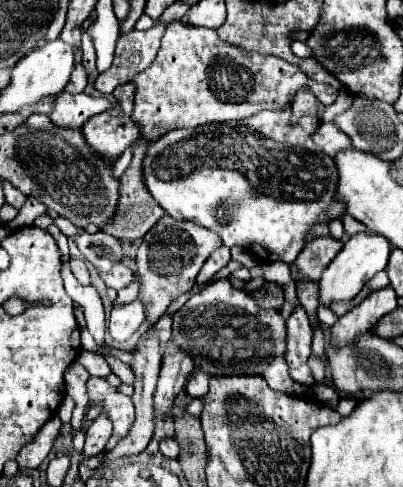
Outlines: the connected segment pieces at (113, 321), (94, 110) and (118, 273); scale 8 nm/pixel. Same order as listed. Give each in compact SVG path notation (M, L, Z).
M139 299L127 305L115 305L109 317L109 331L115 341L127 341L145 321L145 305Z
M61 93L49 117L53 125L65 127L65 129L81 129L91 117L107 111L109 107L111 103L105 97L91 97L85 93L79 93L79 95Z
M121 263L121 265L115 265L111 273L101 273L101 277L107 283L107 287L113 287L115 291L119 291L119 289L123 289L131 281L133 271Z

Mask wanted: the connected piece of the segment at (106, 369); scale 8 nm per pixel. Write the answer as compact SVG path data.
M81 351L79 353L79 357L77 357L77 361L91 373L91 375L97 375L97 377L107 377L107 375L111 375L113 371L111 371L111 367L109 367L109 363L101 357L101 355L97 355L97 353L89 353L89 351Z

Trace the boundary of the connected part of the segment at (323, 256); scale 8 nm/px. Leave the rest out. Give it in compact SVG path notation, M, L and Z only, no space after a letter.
M331 235L315 239L313 243L305 245L305 249L299 253L295 263L291 265L291 277L297 281L299 275L303 275L309 281L319 281L323 269L327 269L329 261L335 259L341 247L343 247L343 241L333 239Z

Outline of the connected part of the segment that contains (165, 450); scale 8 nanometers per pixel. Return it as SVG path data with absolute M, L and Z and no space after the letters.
M165 437L165 439L159 443L159 449L161 449L161 453L163 453L165 457L169 457L169 459L177 459L177 457L179 457L179 445L177 445L175 439Z

